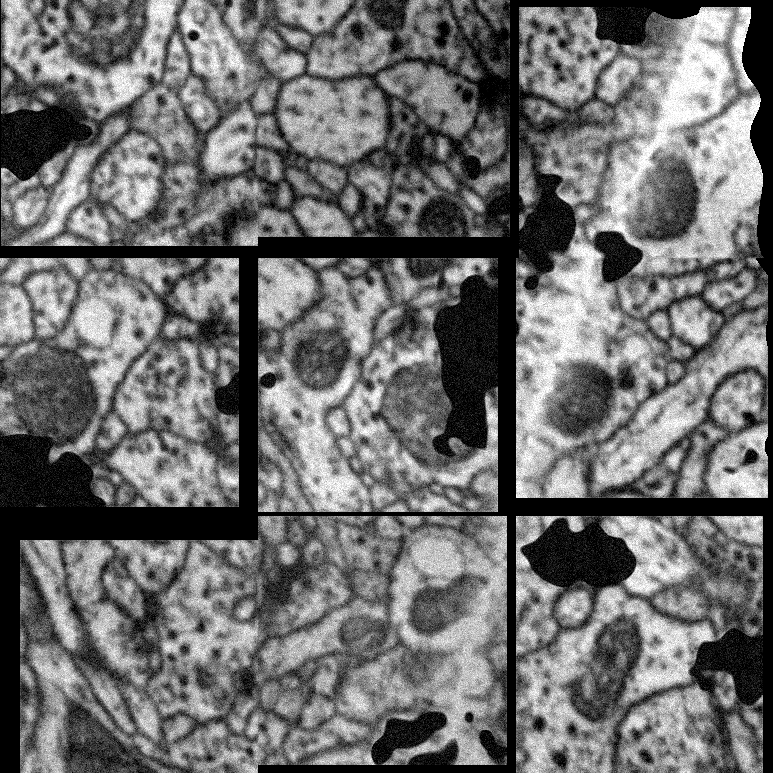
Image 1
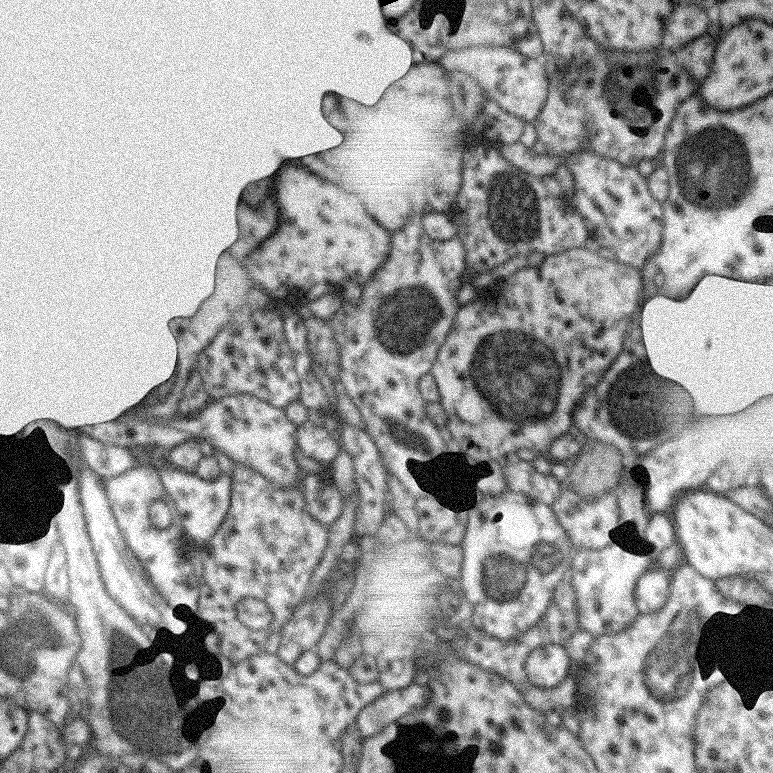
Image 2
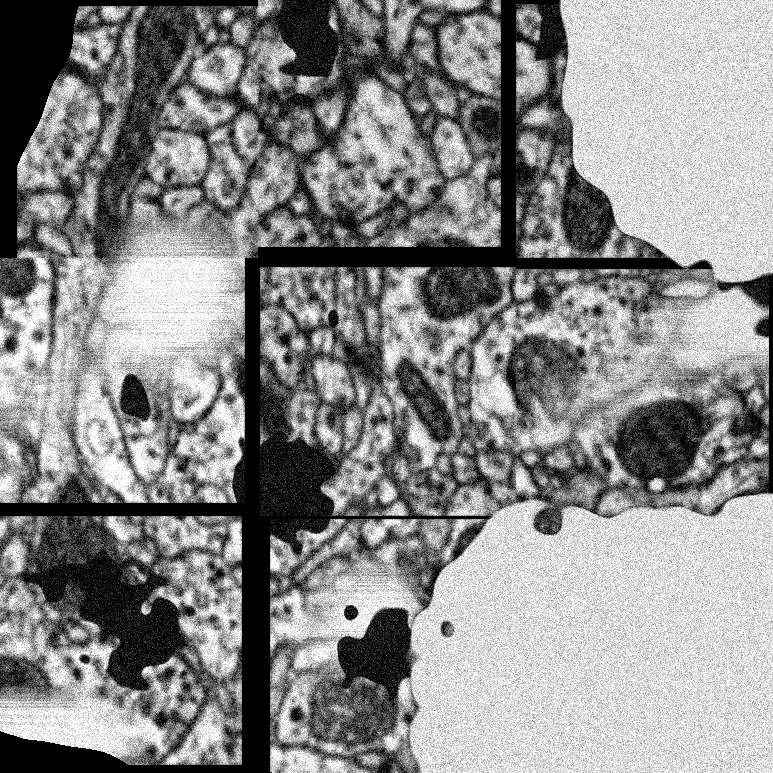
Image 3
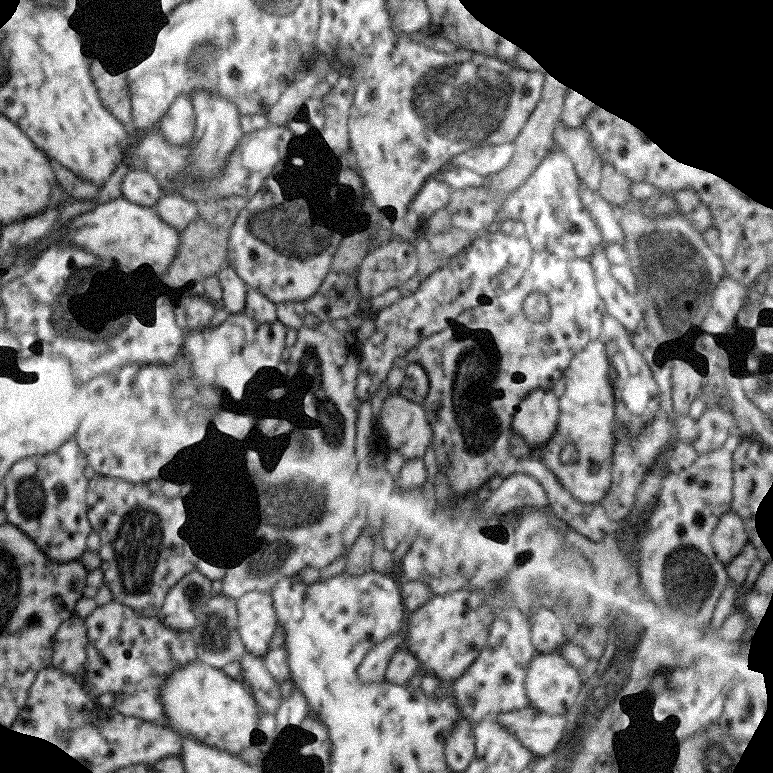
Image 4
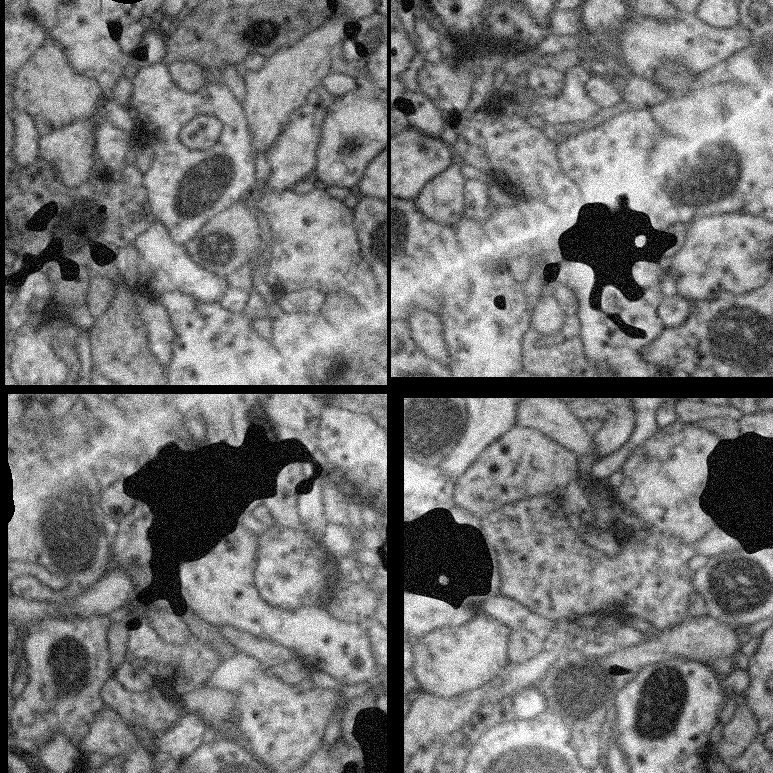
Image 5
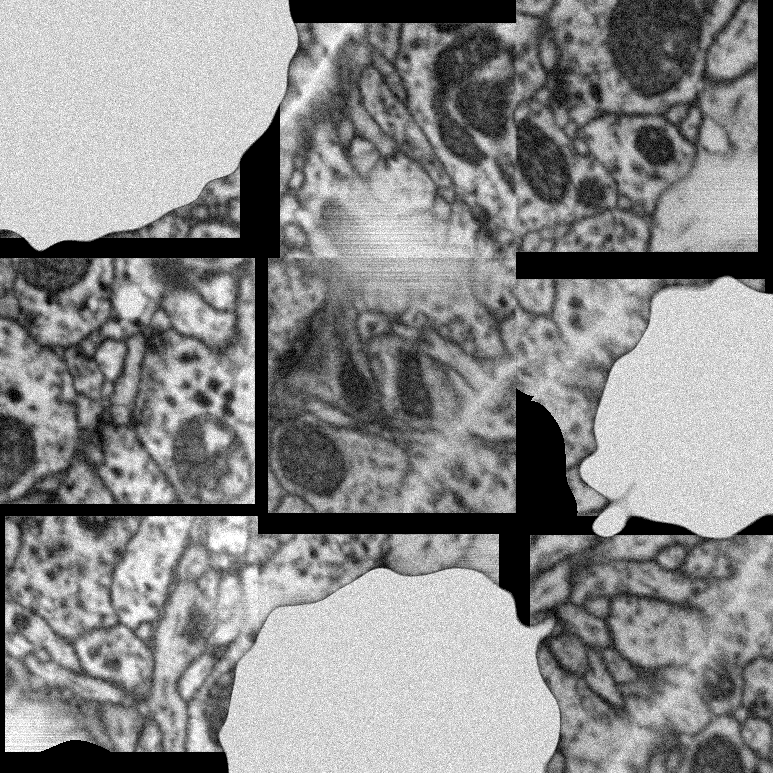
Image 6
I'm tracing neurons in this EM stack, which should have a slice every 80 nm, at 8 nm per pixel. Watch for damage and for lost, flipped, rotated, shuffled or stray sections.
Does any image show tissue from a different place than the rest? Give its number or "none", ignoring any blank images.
5

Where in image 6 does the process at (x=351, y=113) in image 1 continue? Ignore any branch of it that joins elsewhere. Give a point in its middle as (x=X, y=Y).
(x=651, y=634)

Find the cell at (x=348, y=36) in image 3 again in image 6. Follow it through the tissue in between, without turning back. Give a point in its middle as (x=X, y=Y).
(x=570, y=653)

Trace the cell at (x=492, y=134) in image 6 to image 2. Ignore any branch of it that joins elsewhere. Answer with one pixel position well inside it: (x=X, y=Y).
(x=387, y=342)

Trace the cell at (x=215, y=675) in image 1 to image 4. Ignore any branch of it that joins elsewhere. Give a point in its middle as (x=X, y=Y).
(x=480, y=369)

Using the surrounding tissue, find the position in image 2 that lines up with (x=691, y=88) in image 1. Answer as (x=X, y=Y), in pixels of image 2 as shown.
(x=754, y=63)

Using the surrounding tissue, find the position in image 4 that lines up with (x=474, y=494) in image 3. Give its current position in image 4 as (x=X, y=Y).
(x=289, y=289)

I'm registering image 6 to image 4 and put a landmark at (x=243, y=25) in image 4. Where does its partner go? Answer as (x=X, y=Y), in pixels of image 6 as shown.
(x=212, y=400)

